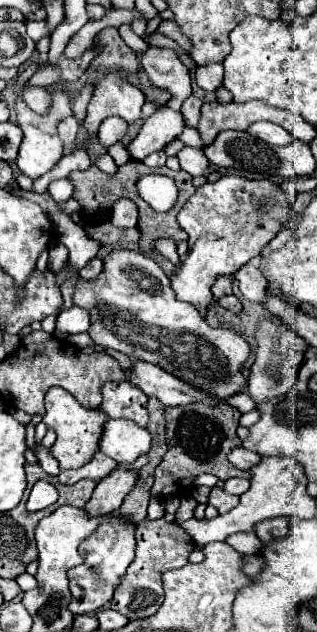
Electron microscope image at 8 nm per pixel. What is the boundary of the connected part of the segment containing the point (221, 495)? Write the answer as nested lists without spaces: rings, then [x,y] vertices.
[[[215,486],[215,488],[211,490],[211,494],[209,494],[209,504],[213,504],[221,514],[223,514],[223,512],[229,512],[231,508],[235,508],[237,502],[239,502],[239,498],[227,494],[221,486]]]

